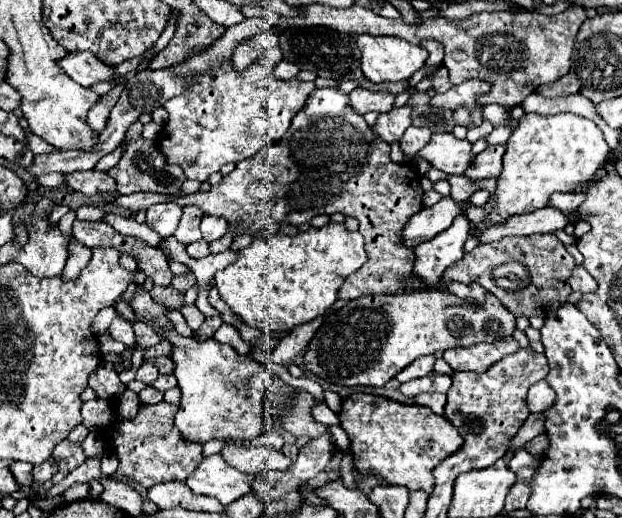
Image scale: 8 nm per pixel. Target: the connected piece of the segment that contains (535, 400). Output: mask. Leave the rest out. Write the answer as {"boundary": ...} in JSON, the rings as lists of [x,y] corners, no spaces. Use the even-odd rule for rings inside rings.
{"boundary":[[[541,380],[529,388],[527,406],[529,406],[531,414],[543,412],[545,408],[549,408],[553,404],[553,400],[555,400],[555,392],[551,390],[551,386],[545,380]]]}

